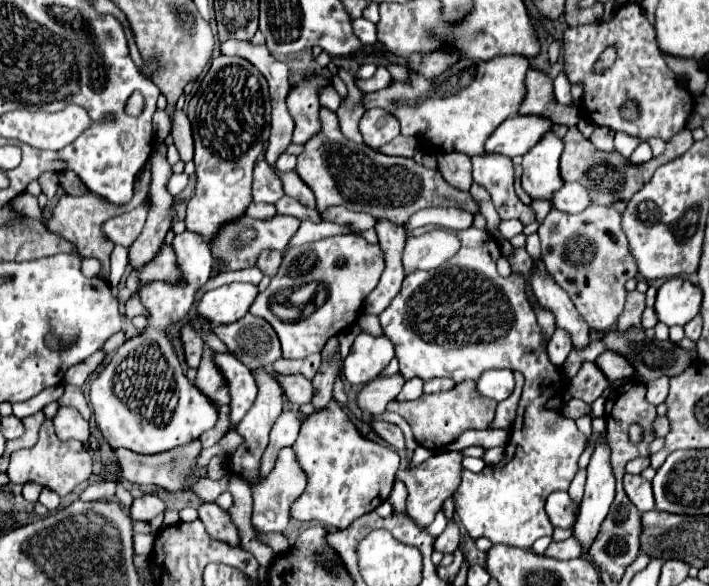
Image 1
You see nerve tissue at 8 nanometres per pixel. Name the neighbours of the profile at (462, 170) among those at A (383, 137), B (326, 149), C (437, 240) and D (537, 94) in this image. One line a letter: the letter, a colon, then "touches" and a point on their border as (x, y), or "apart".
A: apart
B: touches (448, 183)
C: apart
D: apart

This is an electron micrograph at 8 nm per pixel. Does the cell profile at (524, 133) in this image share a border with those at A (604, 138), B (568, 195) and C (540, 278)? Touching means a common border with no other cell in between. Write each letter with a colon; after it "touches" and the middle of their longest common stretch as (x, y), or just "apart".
A: apart
B: apart
C: apart

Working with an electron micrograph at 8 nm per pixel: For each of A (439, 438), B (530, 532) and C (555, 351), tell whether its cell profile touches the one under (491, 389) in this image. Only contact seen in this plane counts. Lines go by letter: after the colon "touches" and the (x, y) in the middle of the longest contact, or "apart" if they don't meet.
A: touches (484, 395)
B: touches (492, 369)
C: apart

